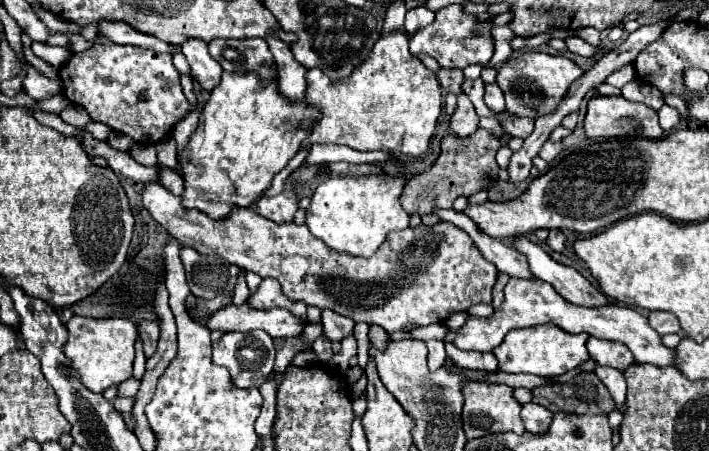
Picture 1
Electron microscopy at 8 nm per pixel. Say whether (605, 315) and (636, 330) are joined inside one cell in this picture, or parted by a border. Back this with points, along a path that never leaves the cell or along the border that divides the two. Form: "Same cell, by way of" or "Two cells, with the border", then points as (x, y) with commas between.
Same cell, by way of (634, 323)

